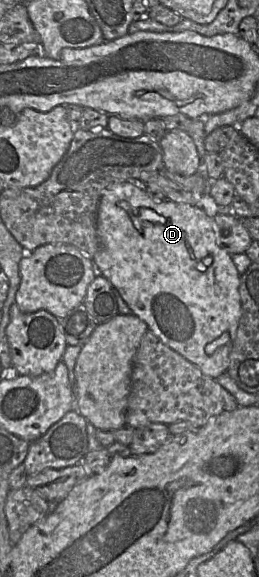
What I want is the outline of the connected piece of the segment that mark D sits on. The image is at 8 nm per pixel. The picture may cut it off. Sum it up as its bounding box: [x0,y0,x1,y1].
[92,181,241,379]

